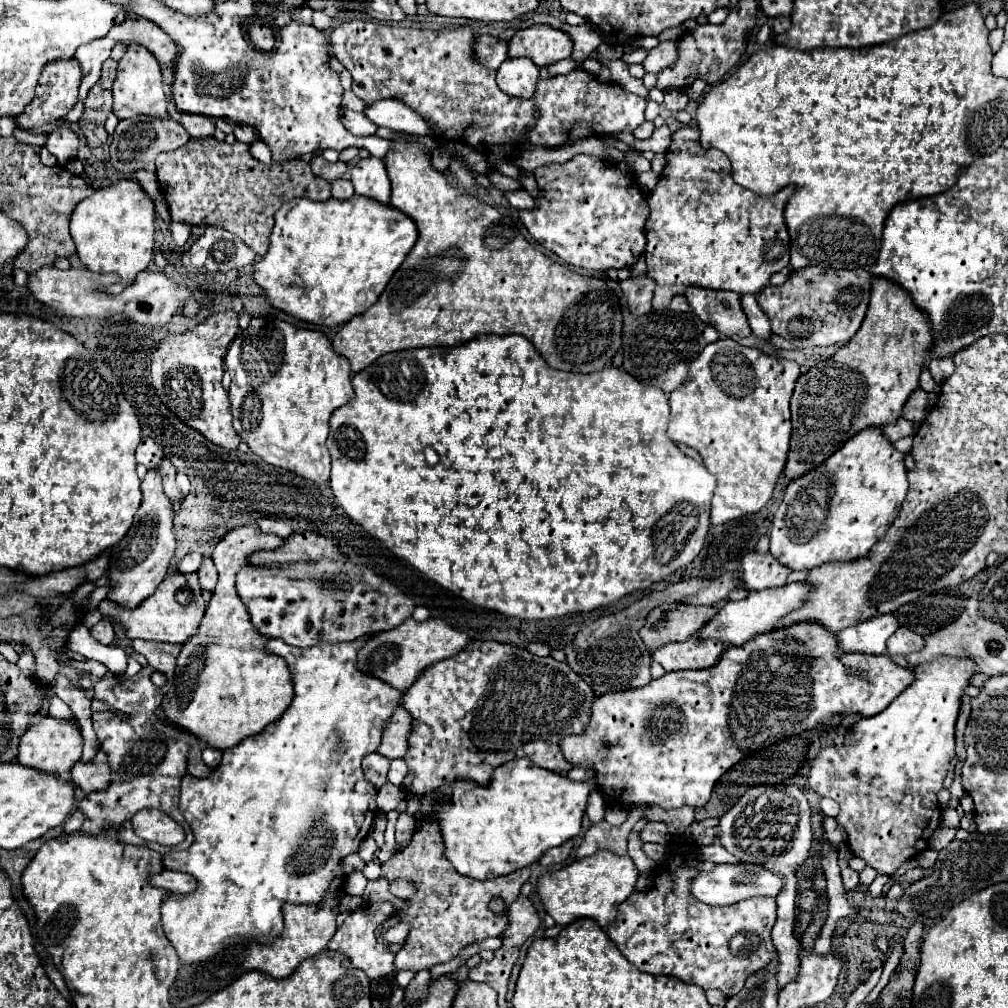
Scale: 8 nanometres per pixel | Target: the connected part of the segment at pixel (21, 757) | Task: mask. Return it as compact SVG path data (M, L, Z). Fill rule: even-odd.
M50 715L42 717L38 725L32 725L20 739L18 745L18 757L16 763L50 773L50 775L62 775L74 767L82 757L82 735L76 723L66 723L66 721L56 721Z

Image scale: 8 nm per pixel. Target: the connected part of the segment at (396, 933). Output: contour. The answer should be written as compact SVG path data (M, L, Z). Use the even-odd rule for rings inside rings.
M400 922L391 928L382 932L382 940L387 944L400 944L406 939L410 930L410 925L406 922Z

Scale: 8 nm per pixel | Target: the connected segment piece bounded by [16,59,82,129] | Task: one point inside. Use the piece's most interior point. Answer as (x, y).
(55, 96)

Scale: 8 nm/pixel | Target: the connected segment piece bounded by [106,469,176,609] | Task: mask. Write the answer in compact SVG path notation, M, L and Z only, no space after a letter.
M148 469L146 477L142 479L142 493L144 493L144 501L134 517L132 527L128 529L128 533L118 545L106 551L110 557L106 569L106 577L110 579L110 591L106 599L126 609L138 607L144 599L148 599L156 591L156 587L168 573L170 559L174 557L174 547L176 547L176 539L172 531L172 517L174 517L172 501L162 491L162 477L158 469Z

